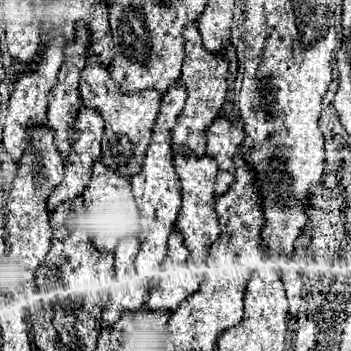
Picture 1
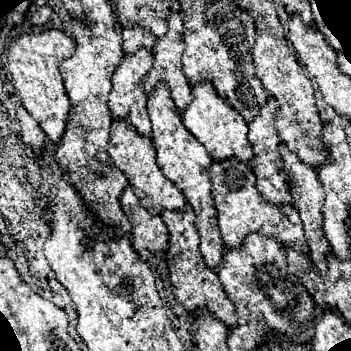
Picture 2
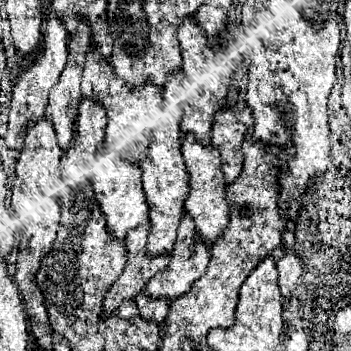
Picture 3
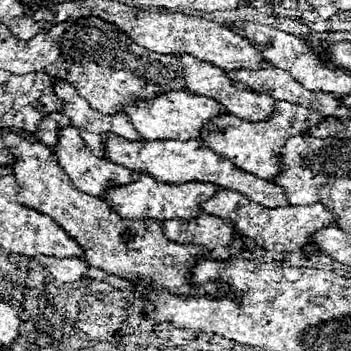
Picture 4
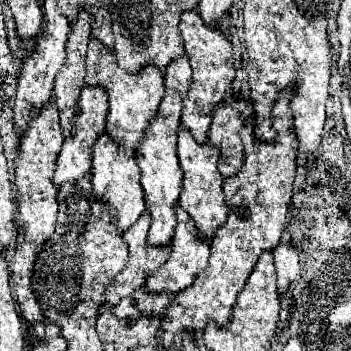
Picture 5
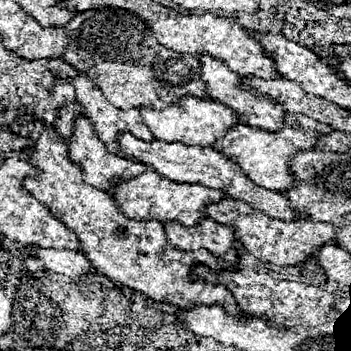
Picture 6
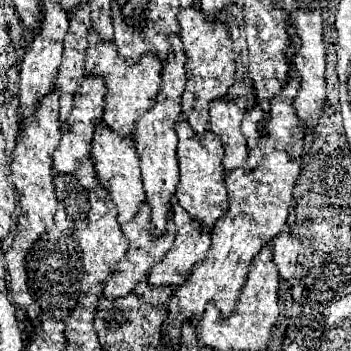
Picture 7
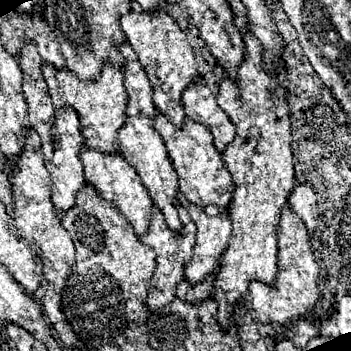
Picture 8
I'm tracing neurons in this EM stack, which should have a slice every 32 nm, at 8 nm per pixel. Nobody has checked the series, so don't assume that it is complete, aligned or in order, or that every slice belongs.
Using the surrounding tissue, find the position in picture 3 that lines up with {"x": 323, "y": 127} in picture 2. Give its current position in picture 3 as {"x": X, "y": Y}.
{"x": 19, "y": 154}

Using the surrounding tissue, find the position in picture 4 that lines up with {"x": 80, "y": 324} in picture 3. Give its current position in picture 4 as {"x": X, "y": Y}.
{"x": 43, "y": 53}

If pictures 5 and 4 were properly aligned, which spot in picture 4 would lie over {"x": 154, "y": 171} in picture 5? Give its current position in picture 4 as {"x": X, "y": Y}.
{"x": 183, "y": 155}

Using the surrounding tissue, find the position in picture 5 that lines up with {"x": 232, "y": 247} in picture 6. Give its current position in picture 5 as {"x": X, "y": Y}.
{"x": 231, "y": 102}

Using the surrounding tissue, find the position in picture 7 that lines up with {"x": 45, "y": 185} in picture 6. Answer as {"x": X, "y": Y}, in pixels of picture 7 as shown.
{"x": 220, "y": 299}

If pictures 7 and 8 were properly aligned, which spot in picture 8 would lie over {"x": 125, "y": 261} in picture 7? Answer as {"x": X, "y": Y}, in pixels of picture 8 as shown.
{"x": 158, "y": 273}

